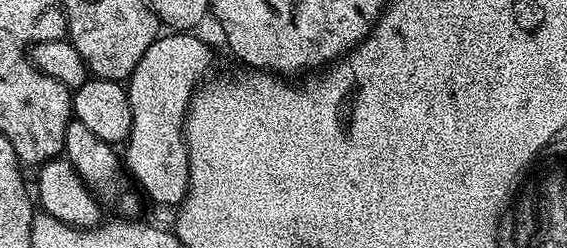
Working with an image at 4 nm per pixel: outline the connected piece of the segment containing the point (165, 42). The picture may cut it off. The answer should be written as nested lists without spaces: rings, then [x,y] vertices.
[[[167,32],[156,38],[153,44],[149,44],[145,56],[141,56],[137,68],[133,68],[131,77],[125,82],[133,112],[133,128],[125,143],[127,151],[122,151],[121,154],[126,173],[128,175],[131,173],[139,181],[138,189],[144,195],[147,193],[153,201],[160,202],[163,206],[171,206],[171,208],[178,207],[187,195],[189,156],[187,144],[183,140],[183,122],[187,119],[191,97],[208,77],[207,69],[211,66],[211,50],[197,35],[198,33],[195,32]]]

